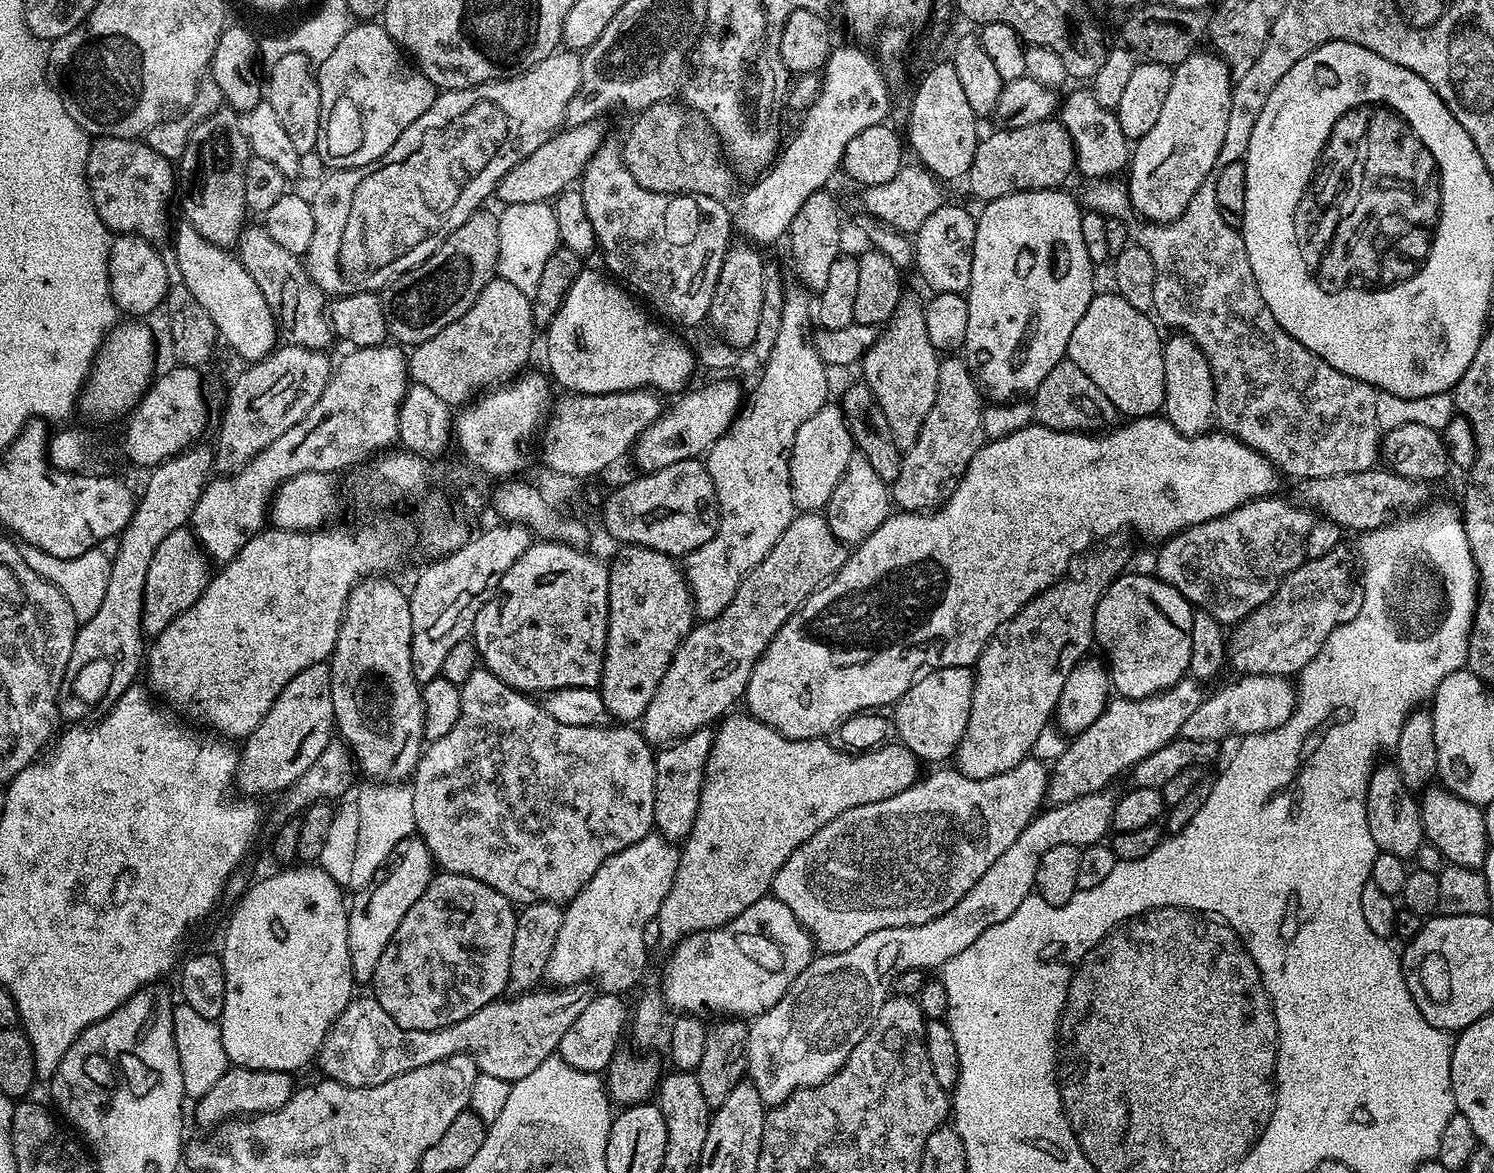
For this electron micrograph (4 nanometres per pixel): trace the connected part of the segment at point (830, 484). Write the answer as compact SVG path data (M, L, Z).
M839 403L824 404L818 414L798 426L788 465L792 500L800 512L820 512L827 509L830 494L834 494L838 478L846 474L846 466L850 463L853 451L852 435Z

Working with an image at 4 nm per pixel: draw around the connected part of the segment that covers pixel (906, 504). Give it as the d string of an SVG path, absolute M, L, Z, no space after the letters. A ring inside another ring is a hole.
M948 354L938 366L938 394L922 430L914 442L901 455L898 478L890 486L890 499L897 509L905 512L927 512L945 504L954 494L970 458L986 442L982 414L986 407L980 401L982 389L976 382L968 362L960 354Z

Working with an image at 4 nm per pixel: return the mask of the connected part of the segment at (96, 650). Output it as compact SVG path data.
M193 444L185 452L163 460L147 473L148 485L137 501L137 510L131 522L118 538L120 544L116 554L114 552L111 557L110 577L102 605L94 618L77 629L74 650L59 687L61 719L81 721L78 719L90 715L100 702L113 704L125 690L133 687L146 654L146 638L141 626L146 573L158 543L171 531L189 523L194 506L213 475L214 452L206 444Z

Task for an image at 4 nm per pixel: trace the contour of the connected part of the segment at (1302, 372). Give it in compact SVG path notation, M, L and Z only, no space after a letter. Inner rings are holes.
M1209 178L1198 186L1198 194L1190 198L1190 206L1176 220L1168 224L1153 224L1144 222L1132 224L1130 236L1135 243L1142 245L1154 258L1154 316L1165 329L1179 330L1183 335L1189 336L1193 342L1206 354L1210 362L1210 370L1214 378L1214 390L1216 391L1216 424L1229 436L1236 436L1246 446L1258 450L1277 468L1285 477L1296 476L1297 481L1309 480L1310 478L1330 478L1338 474L1354 474L1367 468L1373 467L1380 456L1380 442L1382 429L1378 422L1378 392L1372 385L1362 382L1358 378L1350 378L1350 374L1342 374L1342 370L1334 370L1330 362L1318 358L1302 342L1298 342L1270 314L1270 306L1266 306L1266 298L1262 298L1262 290L1258 290L1258 282L1254 282L1254 270L1250 270L1250 258L1246 258L1246 246L1243 235L1237 229L1232 228L1222 218L1222 210L1218 210L1218 197L1214 190L1215 179Z

